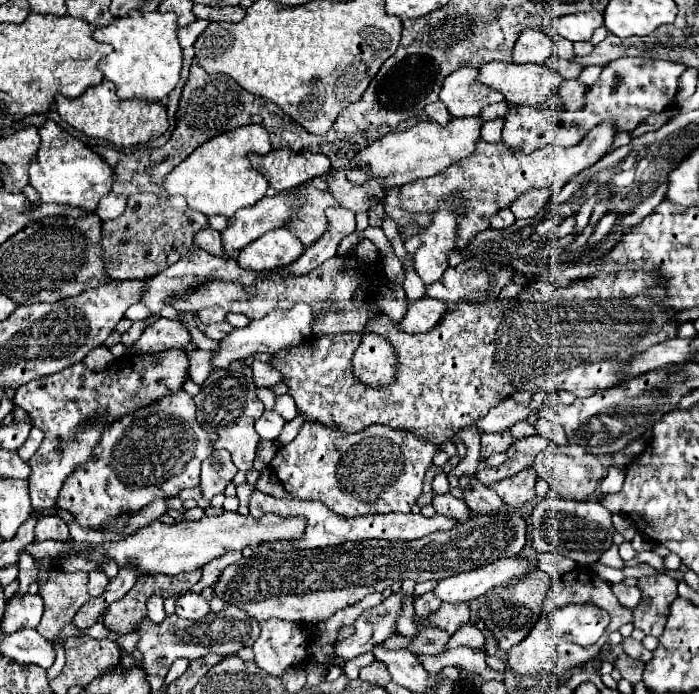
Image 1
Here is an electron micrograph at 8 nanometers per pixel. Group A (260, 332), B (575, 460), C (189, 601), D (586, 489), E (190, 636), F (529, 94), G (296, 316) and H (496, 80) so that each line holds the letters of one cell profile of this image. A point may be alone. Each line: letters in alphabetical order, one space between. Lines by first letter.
A G
B D
C
E
F H

